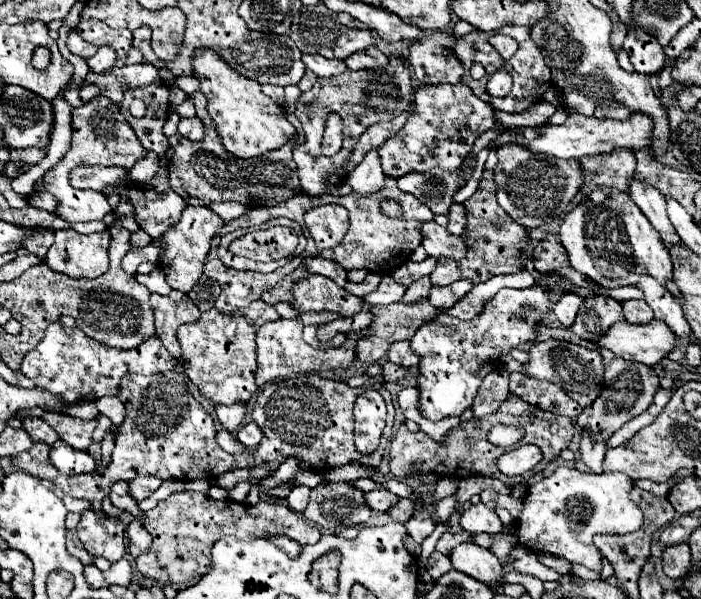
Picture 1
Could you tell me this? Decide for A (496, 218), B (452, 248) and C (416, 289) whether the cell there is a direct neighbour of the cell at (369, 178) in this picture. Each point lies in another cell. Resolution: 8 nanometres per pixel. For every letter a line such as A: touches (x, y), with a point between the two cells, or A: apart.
A: apart
B: apart
C: apart

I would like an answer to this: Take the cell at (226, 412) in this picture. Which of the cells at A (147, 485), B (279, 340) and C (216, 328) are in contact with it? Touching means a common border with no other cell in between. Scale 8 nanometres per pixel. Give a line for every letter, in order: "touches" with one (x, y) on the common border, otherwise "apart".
A: apart
B: apart
C: touches (230, 403)

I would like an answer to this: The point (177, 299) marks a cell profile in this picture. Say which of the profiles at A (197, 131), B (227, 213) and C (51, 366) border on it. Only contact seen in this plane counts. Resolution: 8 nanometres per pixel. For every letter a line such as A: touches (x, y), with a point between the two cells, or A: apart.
A: apart
B: apart
C: touches (166, 349)

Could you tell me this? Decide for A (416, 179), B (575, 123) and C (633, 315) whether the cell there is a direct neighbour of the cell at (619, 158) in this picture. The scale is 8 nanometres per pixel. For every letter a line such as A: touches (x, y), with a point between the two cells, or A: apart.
A: apart
B: touches (607, 154)
C: apart

